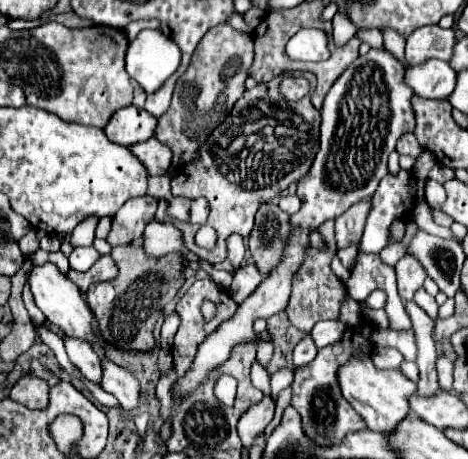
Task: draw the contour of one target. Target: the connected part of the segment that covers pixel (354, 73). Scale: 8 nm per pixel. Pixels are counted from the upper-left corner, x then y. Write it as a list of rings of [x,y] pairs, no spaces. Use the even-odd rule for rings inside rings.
[[[371,49],[365,57],[357,57],[331,87],[321,109],[321,147],[309,173],[299,179],[297,197],[301,197],[301,209],[291,217],[291,233],[285,241],[279,263],[239,305],[237,315],[225,321],[199,345],[191,371],[175,383],[175,397],[183,397],[193,391],[193,387],[197,387],[211,369],[219,367],[231,355],[233,345],[253,339],[255,319],[267,319],[287,307],[291,279],[311,247],[309,235],[321,225],[321,197],[371,197],[375,193],[379,181],[387,175],[389,153],[395,149],[395,143],[403,133],[413,131],[415,123],[411,107],[413,89],[403,81],[403,75],[403,65],[389,51]]]

